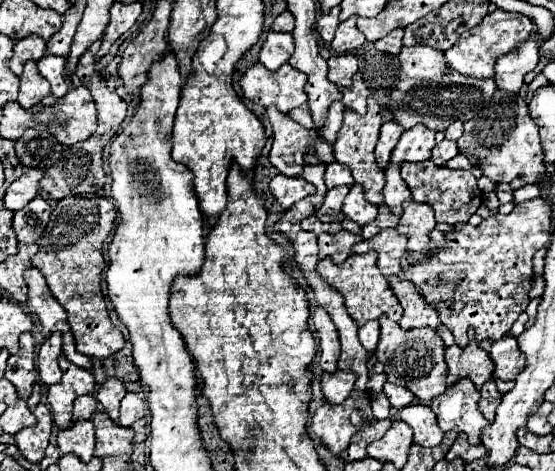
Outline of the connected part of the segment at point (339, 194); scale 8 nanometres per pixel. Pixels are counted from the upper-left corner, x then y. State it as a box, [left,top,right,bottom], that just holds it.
[317,186,351,216]

